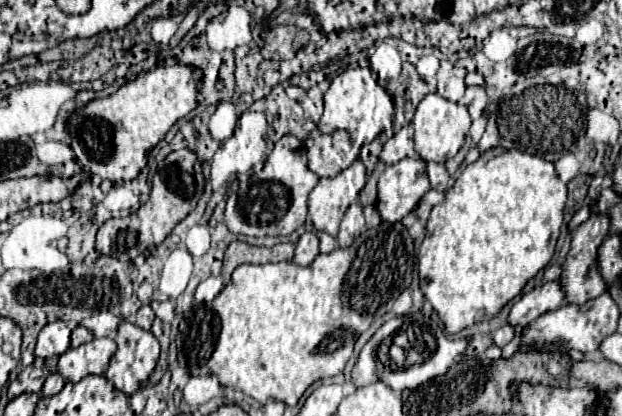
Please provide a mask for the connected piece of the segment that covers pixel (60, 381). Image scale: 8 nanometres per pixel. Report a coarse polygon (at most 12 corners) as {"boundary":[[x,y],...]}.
{"boundary":[[52,373],[46,379],[42,393],[46,397],[60,393],[64,377]]}

